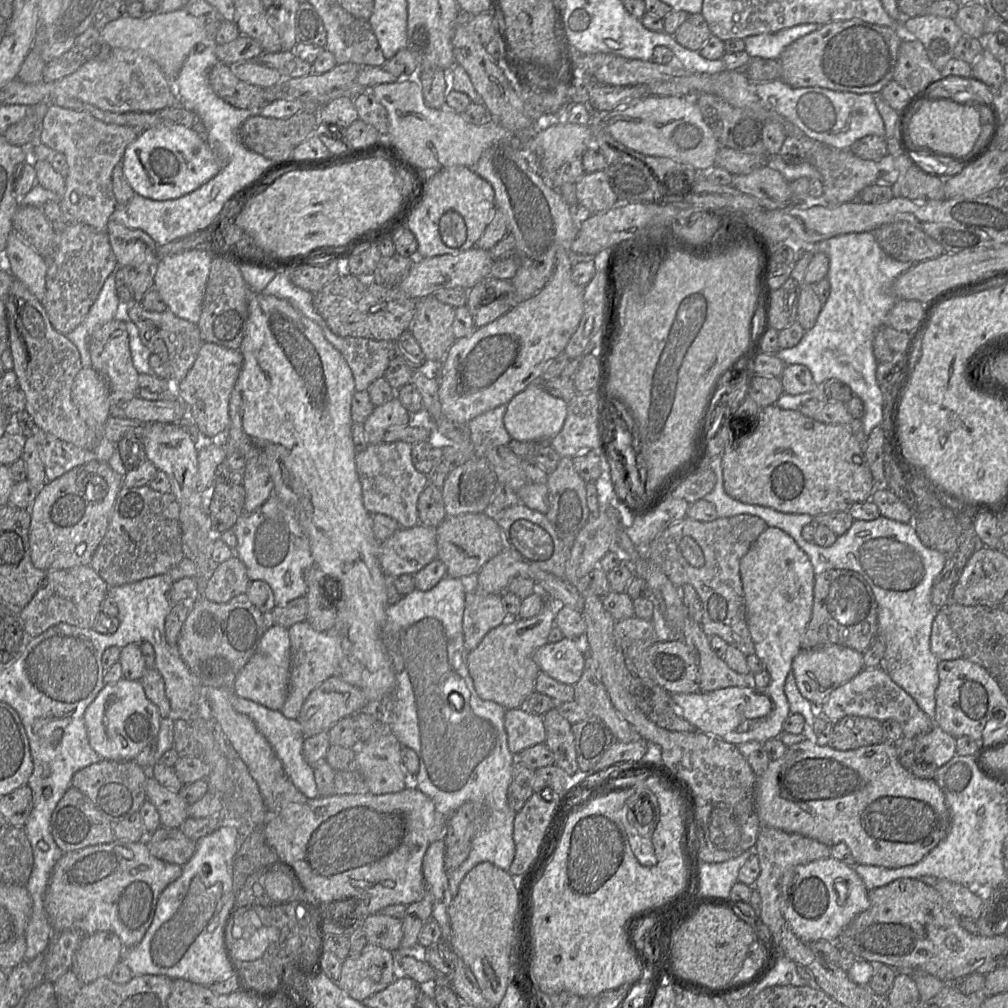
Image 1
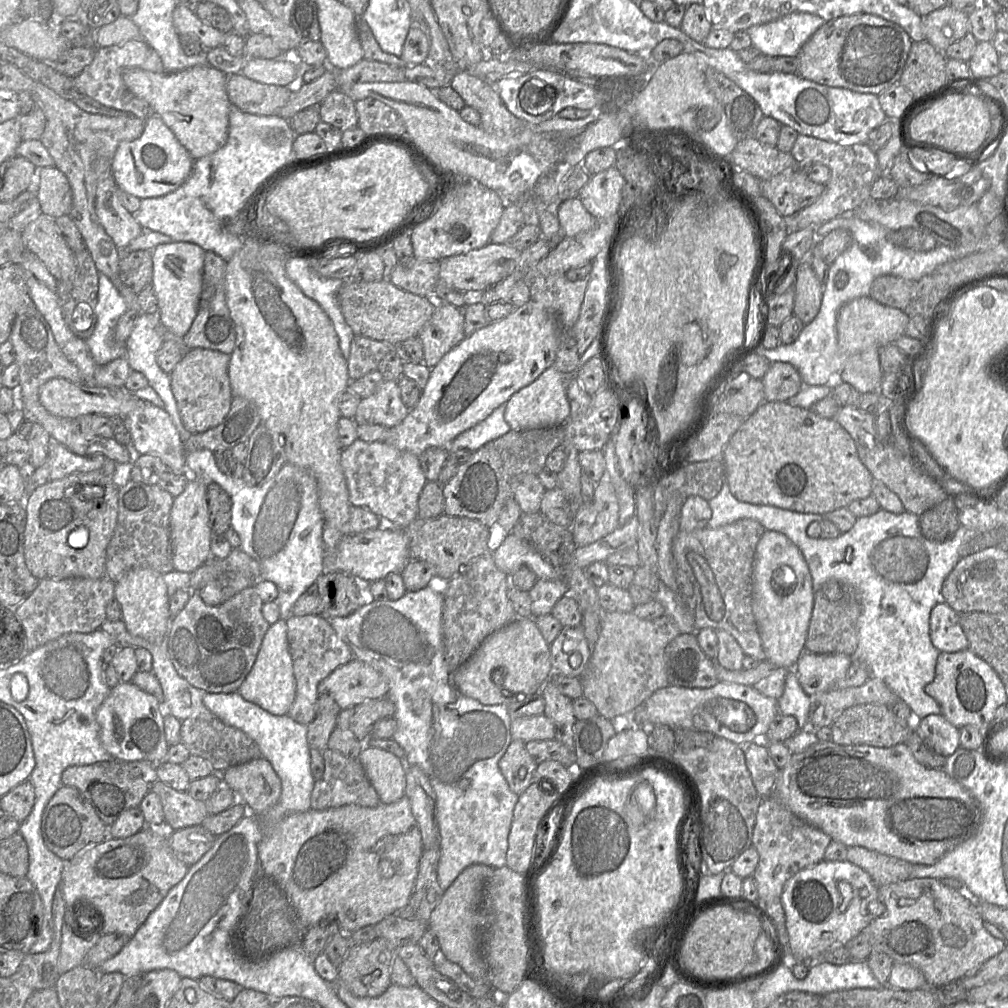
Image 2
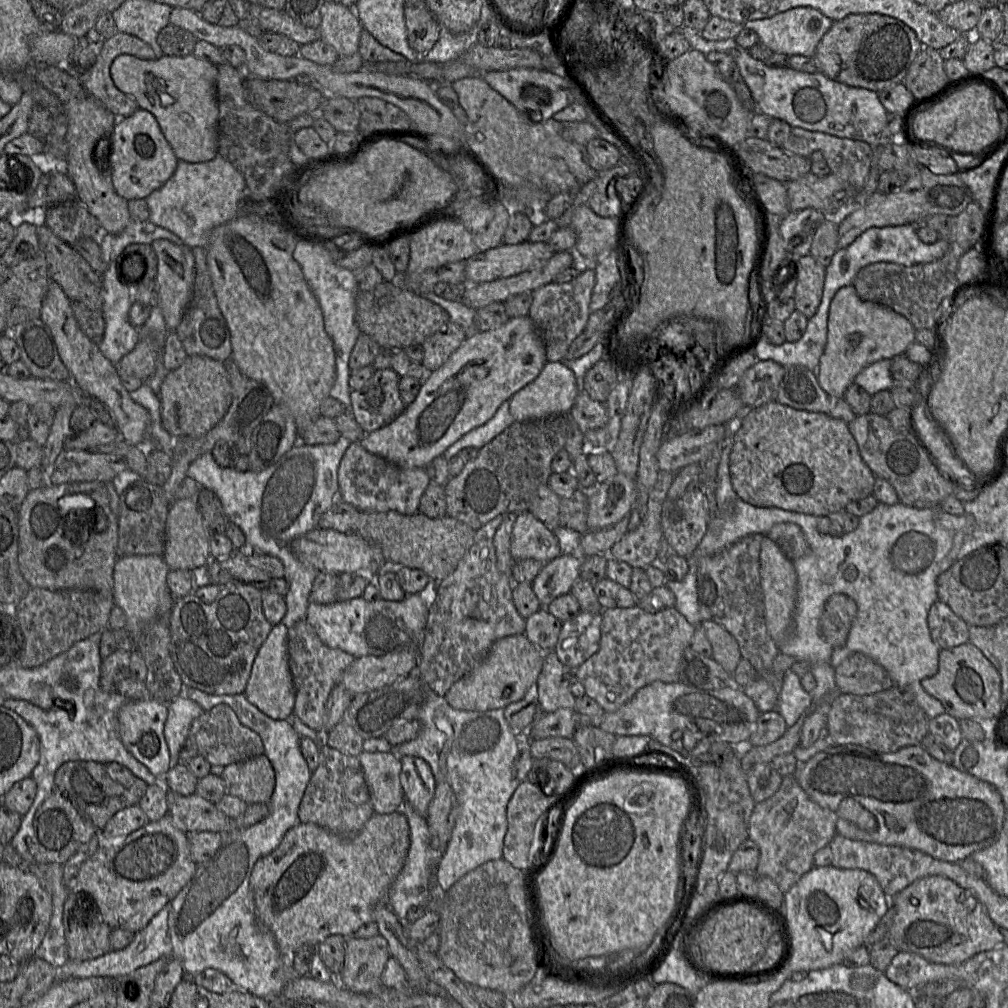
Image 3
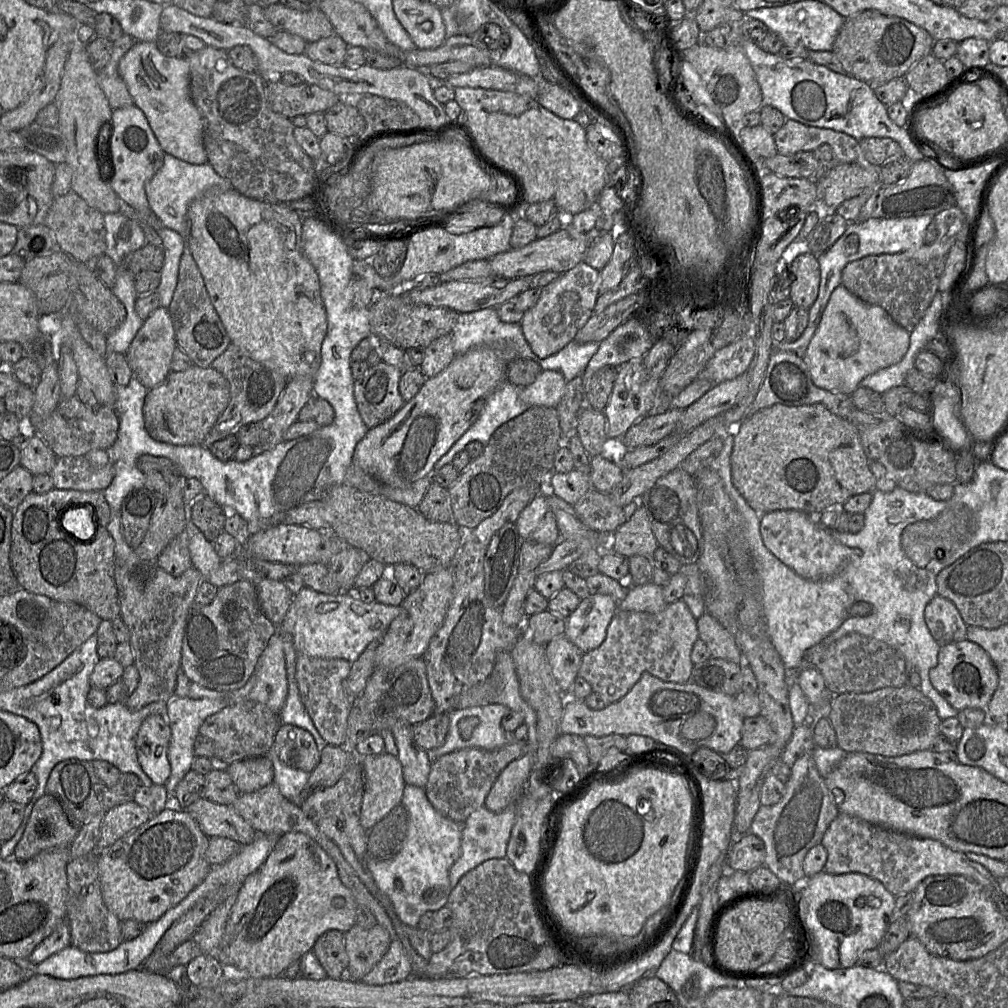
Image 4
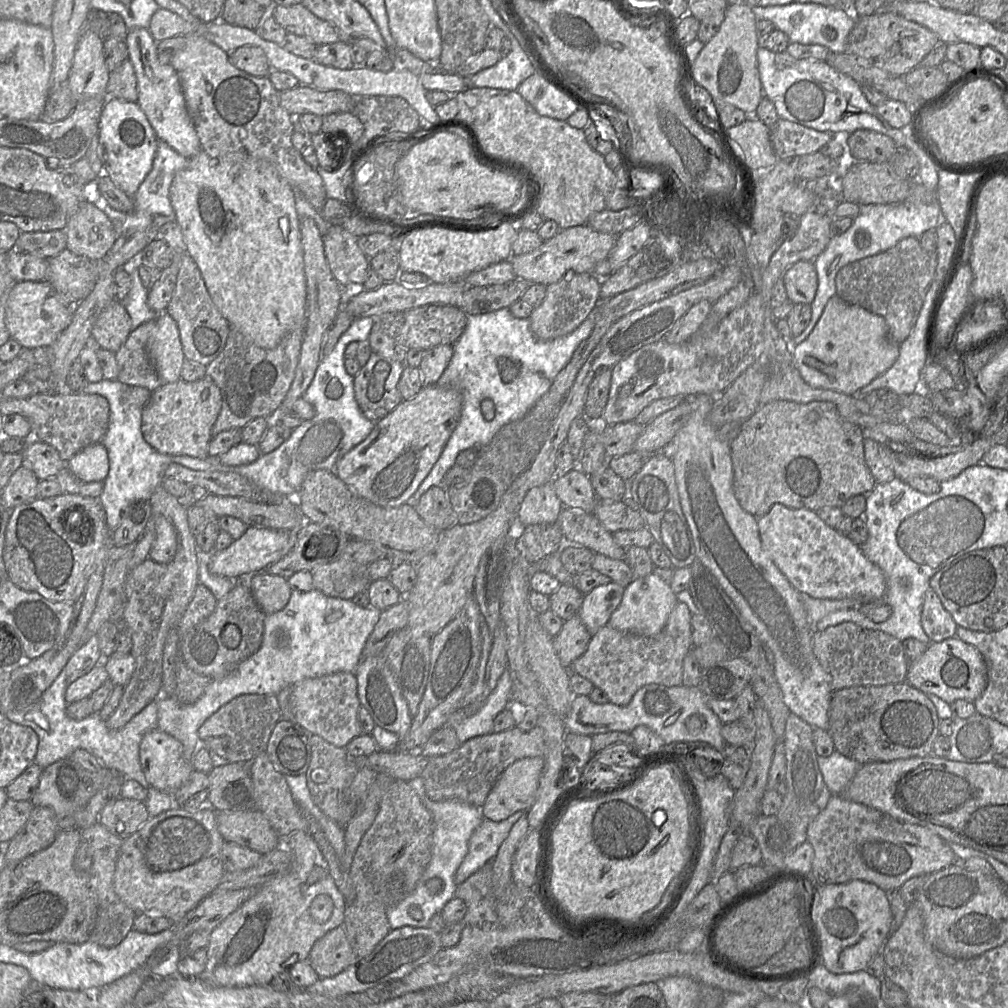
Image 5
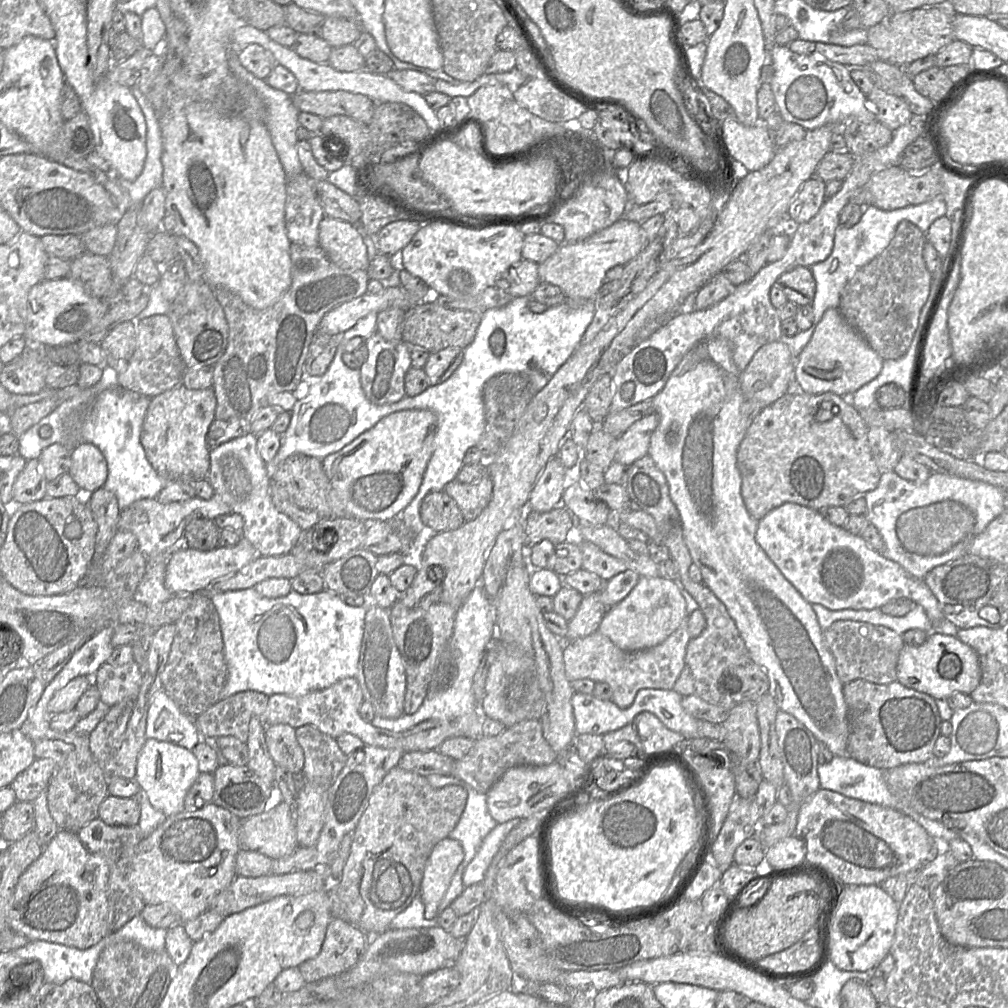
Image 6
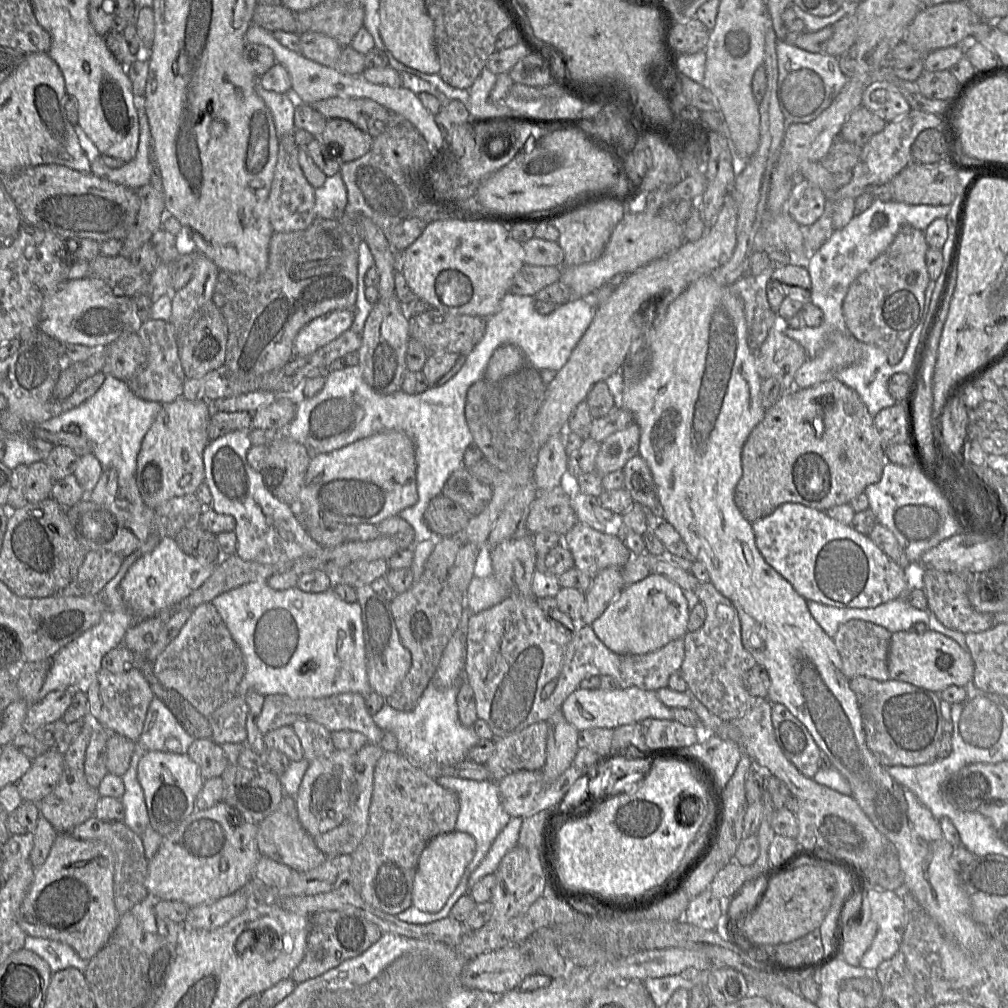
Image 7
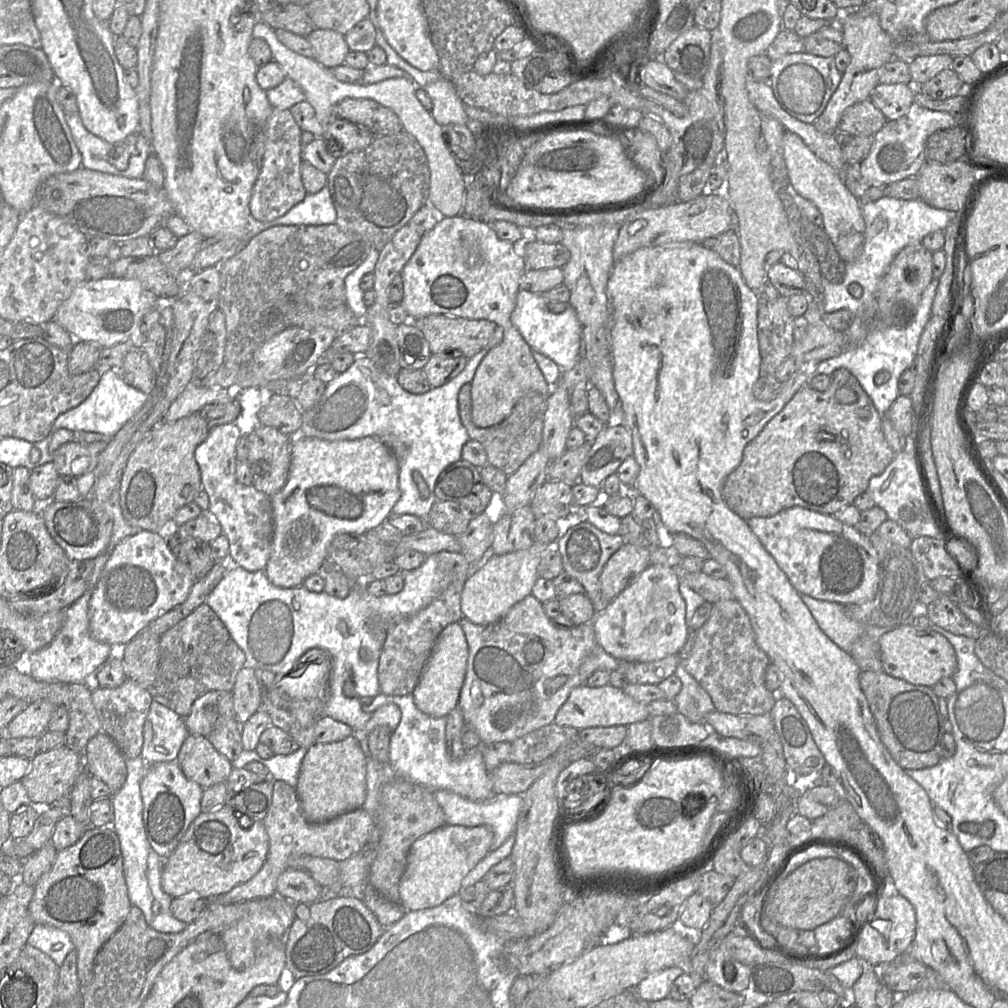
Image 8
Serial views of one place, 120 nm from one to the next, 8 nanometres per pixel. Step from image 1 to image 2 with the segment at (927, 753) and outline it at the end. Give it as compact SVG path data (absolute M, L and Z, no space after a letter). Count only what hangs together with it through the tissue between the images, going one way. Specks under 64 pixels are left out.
M931 714L921 718L917 730L931 750L946 758L960 747L959 729L942 714Z

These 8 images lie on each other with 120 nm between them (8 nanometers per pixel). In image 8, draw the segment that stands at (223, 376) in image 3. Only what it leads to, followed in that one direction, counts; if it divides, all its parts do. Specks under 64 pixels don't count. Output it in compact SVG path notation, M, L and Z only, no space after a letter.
M193 413L174 422L160 423L138 443L128 459L119 484L119 504L123 517L131 526L140 531L168 532L176 512L192 502L202 489L201 473L194 454L197 446L207 439L209 432L205 420L199 413Z

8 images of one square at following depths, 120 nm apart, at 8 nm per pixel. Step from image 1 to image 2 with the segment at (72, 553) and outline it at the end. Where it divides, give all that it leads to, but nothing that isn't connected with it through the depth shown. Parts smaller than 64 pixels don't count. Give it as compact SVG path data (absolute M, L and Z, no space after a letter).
M93 470L74 472L59 480L49 480L28 494L23 501L27 516L24 555L31 574L38 580L105 577L106 549L117 524L118 490L111 478L104 476L100 470Z

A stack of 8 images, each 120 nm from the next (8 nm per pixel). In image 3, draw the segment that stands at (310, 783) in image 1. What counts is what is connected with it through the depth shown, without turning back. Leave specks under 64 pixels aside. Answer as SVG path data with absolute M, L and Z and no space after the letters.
M184 687L184 696L200 705L204 711L208 711L219 704L229 706L242 725L250 728L260 736L264 746L263 754L269 759L275 771L275 788L267 803L269 806L268 816L280 819L280 817L289 811L296 811L296 818L299 818L299 805L312 772L308 768L307 762L301 753L301 737L294 730L290 721L288 719L275 720L270 718L261 712L255 705L250 703L244 693L235 695L210 695L195 688Z

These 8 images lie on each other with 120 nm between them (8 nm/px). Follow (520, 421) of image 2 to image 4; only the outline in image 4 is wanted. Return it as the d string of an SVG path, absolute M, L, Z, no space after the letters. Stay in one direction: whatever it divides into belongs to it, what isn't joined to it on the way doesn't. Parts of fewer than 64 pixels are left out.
M542 370L535 381L521 388L520 399L530 406L556 407L565 391L567 381L556 370Z

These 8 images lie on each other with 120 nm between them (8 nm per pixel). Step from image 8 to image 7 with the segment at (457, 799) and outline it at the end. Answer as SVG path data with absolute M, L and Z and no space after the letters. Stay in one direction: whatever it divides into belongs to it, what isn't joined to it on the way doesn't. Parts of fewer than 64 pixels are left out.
M441 776L435 778L434 780L441 787L452 790L458 794L460 810L455 824L455 830L458 832L468 833L474 837L476 841L476 853L470 864L467 866L457 888L440 911L436 913L427 913L419 910L415 906L411 906L397 915L401 921L409 924L430 924L437 920L444 919L450 914L451 909L459 900L459 898L468 893L468 881L470 875L484 860L494 840L512 818L504 810L501 804L500 792L497 782L492 780L475 781L451 776Z

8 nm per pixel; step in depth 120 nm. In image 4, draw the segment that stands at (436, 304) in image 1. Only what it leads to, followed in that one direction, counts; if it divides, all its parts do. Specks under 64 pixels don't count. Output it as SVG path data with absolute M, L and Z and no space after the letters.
M445 334L425 347L419 368L426 378L430 378L445 369L455 356L452 334Z

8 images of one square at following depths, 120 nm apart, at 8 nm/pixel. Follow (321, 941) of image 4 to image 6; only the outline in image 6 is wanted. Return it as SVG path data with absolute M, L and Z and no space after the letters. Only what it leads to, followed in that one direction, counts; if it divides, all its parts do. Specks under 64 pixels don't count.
M333 917L317 956L305 961L299 970L307 984L335 977L357 964L370 937L347 920Z

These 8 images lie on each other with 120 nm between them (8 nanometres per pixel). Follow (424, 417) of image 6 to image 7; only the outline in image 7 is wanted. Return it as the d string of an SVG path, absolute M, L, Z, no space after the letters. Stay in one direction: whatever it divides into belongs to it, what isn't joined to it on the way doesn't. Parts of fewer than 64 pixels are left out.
M388 431L374 434L331 452L313 454L298 499L289 506L298 519L317 517L323 523L377 525L416 503L416 471L415 446L405 433Z

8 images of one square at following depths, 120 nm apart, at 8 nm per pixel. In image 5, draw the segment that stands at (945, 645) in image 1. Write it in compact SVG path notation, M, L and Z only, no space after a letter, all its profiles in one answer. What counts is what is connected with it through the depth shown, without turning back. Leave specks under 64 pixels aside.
M928 589L924 596L921 624L931 642L940 642L955 637L958 627L932 589Z

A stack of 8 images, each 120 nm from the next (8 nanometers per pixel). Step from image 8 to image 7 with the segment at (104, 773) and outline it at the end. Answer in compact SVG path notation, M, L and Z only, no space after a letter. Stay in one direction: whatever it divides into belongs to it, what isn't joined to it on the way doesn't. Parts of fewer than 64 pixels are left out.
M110 733L105 754L108 773L122 777L129 769L131 758L137 750L139 750L137 742L116 733Z

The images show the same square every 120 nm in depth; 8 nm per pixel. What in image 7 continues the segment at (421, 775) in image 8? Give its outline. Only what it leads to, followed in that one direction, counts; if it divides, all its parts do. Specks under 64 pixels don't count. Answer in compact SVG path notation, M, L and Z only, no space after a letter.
M460 681L447 689L440 689L430 683L412 711L398 711L385 702L372 719L381 730L396 736L398 752L412 764L421 768L432 762L456 766L467 759L470 749L480 740L473 727L465 727L459 720L457 707L459 690Z

